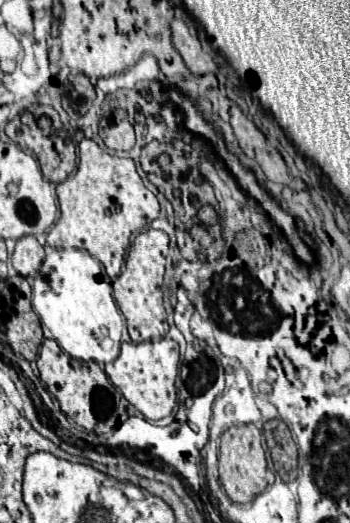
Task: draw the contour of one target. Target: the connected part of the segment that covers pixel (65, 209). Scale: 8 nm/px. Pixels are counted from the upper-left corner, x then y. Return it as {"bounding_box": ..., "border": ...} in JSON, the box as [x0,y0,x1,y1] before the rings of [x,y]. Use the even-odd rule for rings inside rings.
{"bounding_box":[46,139,160,277],"border":[[[90,139],[80,141],[78,157],[76,173],[56,185],[60,219],[46,235],[46,245],[84,249],[100,259],[108,277],[116,277],[130,243],[130,233],[156,219],[160,205],[154,193],[144,187],[132,159],[114,157]]]}

